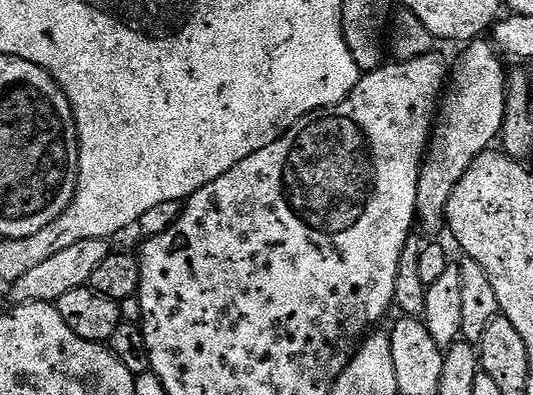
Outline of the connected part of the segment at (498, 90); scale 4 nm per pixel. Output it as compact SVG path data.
M478 39L468 42L464 46L461 58L457 61L457 66L452 66L451 80L443 93L443 100L439 105L439 112L435 117L432 134L429 138L429 147L424 161L421 162L421 174L419 175L419 187L417 188L417 217L425 220L426 225L431 229L442 228L445 215L445 205L451 199L451 191L455 187L466 171L471 167L471 163L480 153L486 152L490 148L492 141L496 142L501 135L501 128L505 122L505 95L507 92L507 68L502 54L488 40Z

